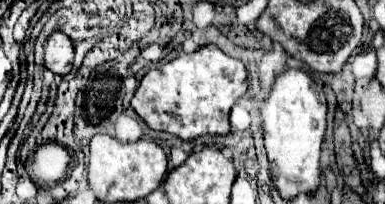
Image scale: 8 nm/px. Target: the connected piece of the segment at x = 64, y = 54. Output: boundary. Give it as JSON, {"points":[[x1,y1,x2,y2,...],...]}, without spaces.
{"points":[[53,32,49,38,47,38,47,44,45,44,45,66,55,72,55,74,61,74,65,76,71,66,73,66,73,42,69,40,67,34,63,32]]}

